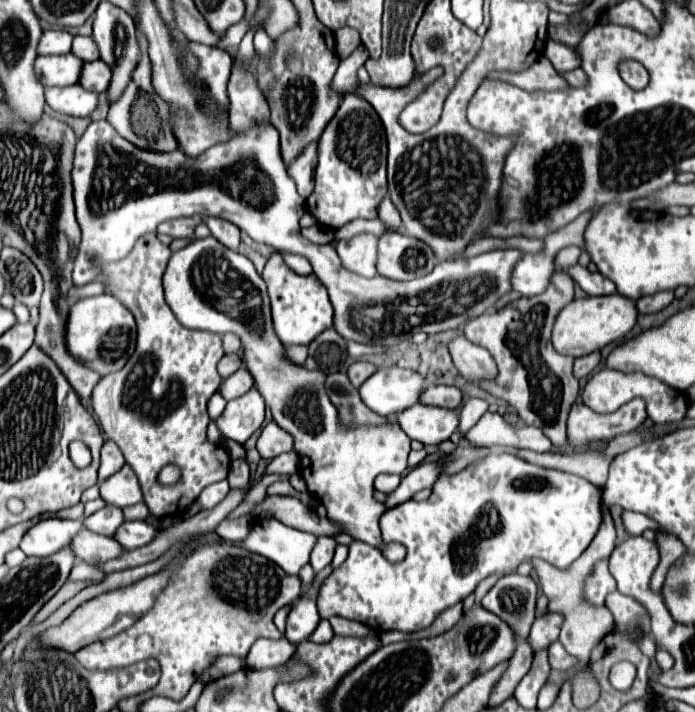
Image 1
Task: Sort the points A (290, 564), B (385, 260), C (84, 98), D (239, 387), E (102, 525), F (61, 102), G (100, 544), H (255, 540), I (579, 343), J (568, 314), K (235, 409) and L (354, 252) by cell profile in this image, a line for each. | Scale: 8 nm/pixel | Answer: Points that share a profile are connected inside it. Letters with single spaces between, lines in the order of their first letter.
A H
B
C F
D
E
G
I J
K
L

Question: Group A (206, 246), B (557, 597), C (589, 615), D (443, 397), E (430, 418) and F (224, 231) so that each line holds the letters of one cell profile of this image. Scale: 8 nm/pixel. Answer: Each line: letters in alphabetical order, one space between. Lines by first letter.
A
B C
D
E
F

